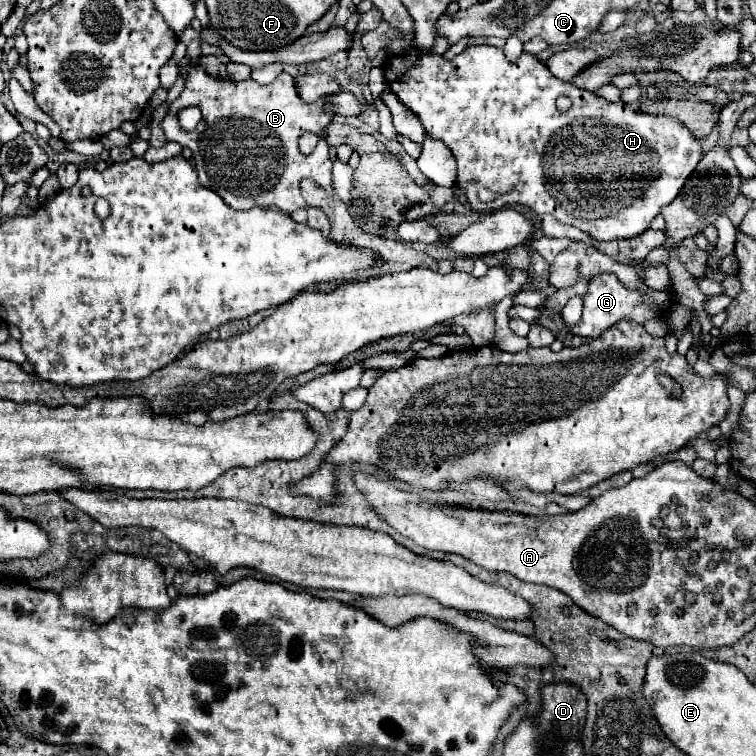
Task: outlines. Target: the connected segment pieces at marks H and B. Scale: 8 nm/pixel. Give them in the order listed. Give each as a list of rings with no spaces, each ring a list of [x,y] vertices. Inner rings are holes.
[[[470,45],[454,59],[416,49],[392,55],[382,69],[390,91],[418,115],[426,135],[450,147],[458,163],[456,185],[478,213],[498,211],[508,205],[528,205],[538,215],[552,213],[560,223],[574,225],[600,241],[630,239],[644,233],[660,209],[678,197],[702,159],[702,141],[680,121],[640,113],[622,101],[610,103],[560,81],[530,53],[522,53],[520,59],[510,63],[502,49],[490,45]],[[558,95],[572,99],[570,111],[560,113],[556,109]],[[480,189],[490,189],[498,197],[484,203],[478,197]]]
[[[188,27],[180,39],[188,47],[188,59],[192,61],[186,77],[186,89],[170,103],[168,115],[160,127],[168,141],[176,141],[192,151],[192,163],[198,171],[198,179],[204,187],[218,193],[232,209],[250,209],[256,205],[276,207],[282,213],[304,209],[306,203],[300,193],[300,181],[310,177],[328,193],[332,189],[332,161],[328,157],[328,145],[318,141],[318,151],[302,155],[298,149],[298,137],[306,131],[320,133],[336,115],[328,97],[320,97],[316,103],[304,103],[294,87],[294,79],[288,73],[280,73],[270,85],[258,85],[252,79],[234,83],[230,79],[216,79],[208,75],[196,61],[200,55],[200,33]],[[184,107],[198,107],[202,121],[194,131],[184,131],[178,125],[178,111]]]

